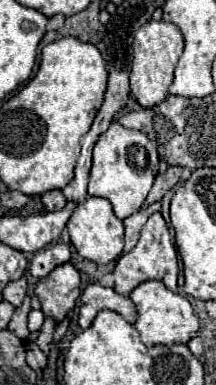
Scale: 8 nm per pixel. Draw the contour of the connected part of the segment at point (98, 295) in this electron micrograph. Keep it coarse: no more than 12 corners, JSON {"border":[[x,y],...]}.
{"border":[[89,284],[81,296],[79,326],[85,330],[101,310],[119,312],[129,324],[137,310],[113,288]]}

